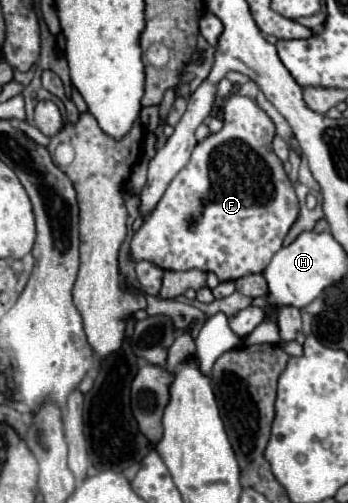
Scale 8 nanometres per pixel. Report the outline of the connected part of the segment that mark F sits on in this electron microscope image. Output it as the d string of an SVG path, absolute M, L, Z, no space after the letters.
M230 95L224 107L224 127L196 145L190 163L170 181L154 211L134 233L130 243L134 261L146 259L166 271L212 271L220 281L238 279L236 289L242 295L266 297L268 285L262 271L268 267L274 253L282 247L286 233L298 217L298 197L288 175L282 169L282 161L272 151L274 135L274 123L256 105L256 101L242 95Z

